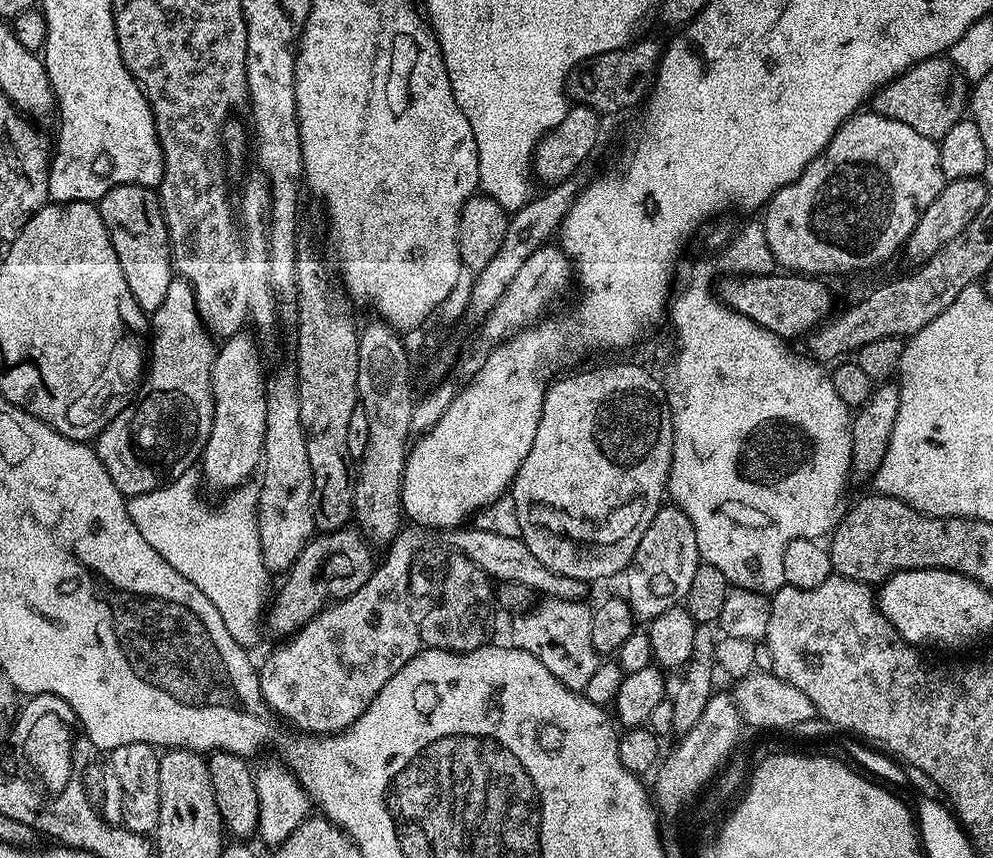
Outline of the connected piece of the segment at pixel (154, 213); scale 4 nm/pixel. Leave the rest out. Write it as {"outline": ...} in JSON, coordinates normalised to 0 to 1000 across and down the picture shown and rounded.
{"outline":[[[124,214],[112,219],[99,234],[99,241],[113,279],[115,296],[119,296],[119,305],[123,305],[123,319],[127,319],[127,333],[131,333],[135,352],[139,352],[146,366],[157,364],[175,325],[173,288],[169,286],[169,265],[160,227],[154,220],[138,214]]]}

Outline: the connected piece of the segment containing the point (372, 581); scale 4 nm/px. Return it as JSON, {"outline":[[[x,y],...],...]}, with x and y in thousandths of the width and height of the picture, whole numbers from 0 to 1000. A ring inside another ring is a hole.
{"outline":[[[410,618],[404,619],[394,634],[390,638],[391,649],[387,654],[383,653],[378,659],[375,671],[363,686],[358,688],[356,692],[346,696],[343,699],[331,703],[329,707],[323,710],[314,723],[308,725],[297,738],[282,748],[278,756],[270,765],[270,770],[265,775],[261,775],[262,784],[262,808],[264,814],[270,819],[271,825],[283,840],[291,839],[295,850],[309,853],[311,855],[337,855],[339,853],[347,853],[353,848],[367,829],[369,829],[377,818],[377,814],[385,804],[385,800],[389,800],[389,795],[393,795],[393,790],[397,790],[397,786],[401,786],[401,781],[405,781],[405,776],[409,776],[409,772],[413,772],[413,767],[417,767],[419,761],[423,759],[425,752],[423,749],[423,730],[421,719],[415,706],[415,693],[413,692],[413,660],[417,655],[420,643],[424,642],[425,634],[423,629],[415,620]]]}

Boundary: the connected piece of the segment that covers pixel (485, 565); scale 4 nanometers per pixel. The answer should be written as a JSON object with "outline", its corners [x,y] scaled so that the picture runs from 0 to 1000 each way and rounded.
{"outline":[[[464,613],[452,619],[450,625],[452,629],[450,633],[458,642],[473,650],[473,655],[477,655],[477,660],[484,662],[496,677],[522,678],[534,683],[534,686],[548,697],[587,700],[591,696],[593,682],[589,677],[582,674],[570,674],[566,669],[554,664],[554,660],[546,660],[546,655],[542,655],[542,650],[538,650],[538,645],[529,629],[497,622],[478,613]]]}

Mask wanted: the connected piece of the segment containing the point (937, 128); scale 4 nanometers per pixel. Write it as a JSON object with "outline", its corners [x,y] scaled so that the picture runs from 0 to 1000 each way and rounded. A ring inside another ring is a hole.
{"outline":[[[954,64],[939,65],[936,70],[924,72],[897,93],[876,117],[877,129],[900,142],[912,142],[916,152],[924,152],[924,156],[944,166],[957,156],[966,140],[972,139],[976,121],[976,99]]]}

